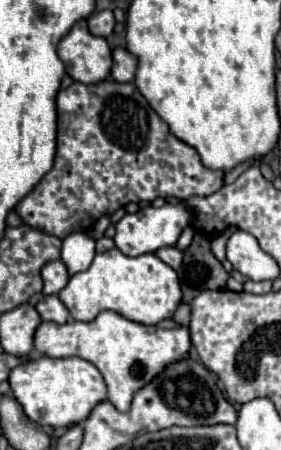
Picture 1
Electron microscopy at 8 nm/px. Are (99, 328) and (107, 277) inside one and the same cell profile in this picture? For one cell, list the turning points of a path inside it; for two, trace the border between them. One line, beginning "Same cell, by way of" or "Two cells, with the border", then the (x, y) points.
Two cells, with the border (71, 318), (81, 322), (91, 322), (101, 312), (113, 310), (113, 312), (118, 312), (129, 320), (134, 320), (141, 324), (157, 325)

